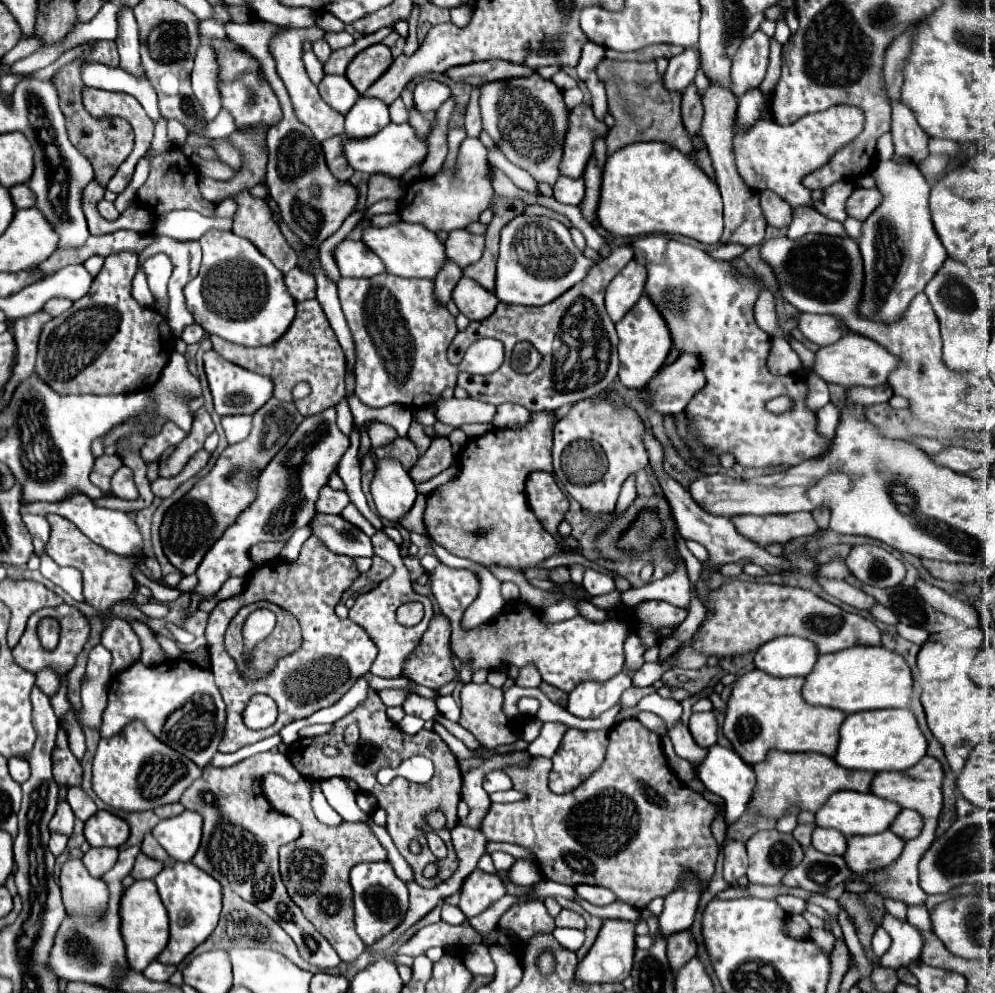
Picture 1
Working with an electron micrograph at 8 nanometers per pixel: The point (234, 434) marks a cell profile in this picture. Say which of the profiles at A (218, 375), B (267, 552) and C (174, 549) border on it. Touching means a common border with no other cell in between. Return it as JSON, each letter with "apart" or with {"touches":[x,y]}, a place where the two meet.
{"A":{"touches":[237,414]},"B":"apart","C":{"touches":[247,435]}}

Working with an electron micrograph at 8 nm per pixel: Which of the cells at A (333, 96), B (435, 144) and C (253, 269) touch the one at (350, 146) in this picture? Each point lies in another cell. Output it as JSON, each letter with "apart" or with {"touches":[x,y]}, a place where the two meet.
{"A":"apart","B":{"touches":[426,151]},"C":"apart"}

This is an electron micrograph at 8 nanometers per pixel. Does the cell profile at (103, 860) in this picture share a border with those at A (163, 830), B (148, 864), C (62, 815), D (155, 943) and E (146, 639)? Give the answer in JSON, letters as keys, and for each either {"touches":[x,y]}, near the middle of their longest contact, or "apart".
{"A":"apart","B":"apart","C":"apart","D":"apart","E":"apart"}

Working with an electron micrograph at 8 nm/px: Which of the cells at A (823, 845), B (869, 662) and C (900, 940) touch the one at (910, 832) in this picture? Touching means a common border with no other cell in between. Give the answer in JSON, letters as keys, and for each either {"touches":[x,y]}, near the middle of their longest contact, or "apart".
{"A":"apart","B":"apart","C":"apart"}

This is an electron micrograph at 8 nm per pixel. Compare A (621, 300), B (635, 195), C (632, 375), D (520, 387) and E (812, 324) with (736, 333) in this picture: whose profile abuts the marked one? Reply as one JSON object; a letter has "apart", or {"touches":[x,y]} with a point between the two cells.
{"A":{"touches":[646,273]},"B":{"touches":[650,234]},"C":{"touches":[661,317]},"D":{"touches":[633,250]},"E":"apart"}

